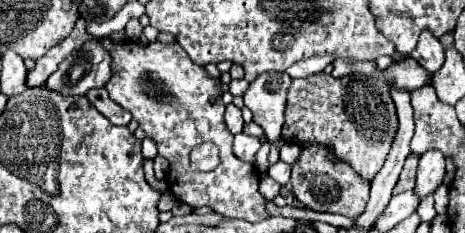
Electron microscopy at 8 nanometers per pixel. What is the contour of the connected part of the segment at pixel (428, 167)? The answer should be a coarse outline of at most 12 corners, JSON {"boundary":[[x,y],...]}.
{"boundary":[[440,150],[420,156],[414,192],[424,198],[444,178],[446,158]]}

